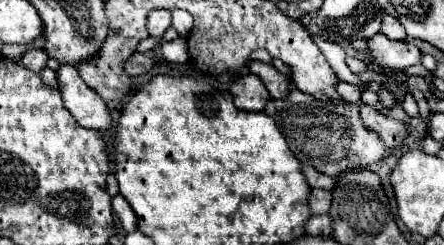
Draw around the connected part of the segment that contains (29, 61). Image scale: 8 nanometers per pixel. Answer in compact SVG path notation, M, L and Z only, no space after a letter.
M31 49L23 55L21 63L31 71L41 71L47 67L47 59L49 59L49 55L45 53L45 49Z

